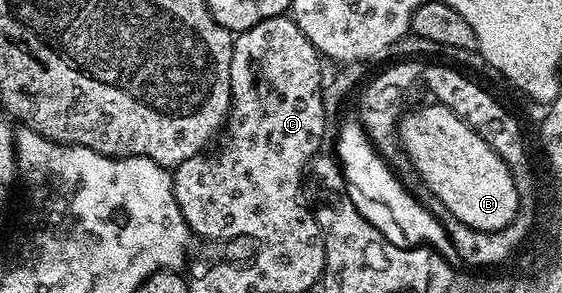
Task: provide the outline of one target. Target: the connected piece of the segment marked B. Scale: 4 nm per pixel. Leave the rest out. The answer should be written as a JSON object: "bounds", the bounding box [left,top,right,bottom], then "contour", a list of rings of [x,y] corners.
{"bounds":[399,104,522,234],"contour":[[[439,104],[431,105],[424,106],[421,110],[409,109],[399,122],[400,145],[409,154],[418,176],[425,182],[430,193],[446,204],[453,219],[486,234],[507,231],[522,210],[517,175],[502,160],[502,156],[498,156],[494,148],[490,148],[490,144],[486,144],[486,140],[482,140],[482,136],[474,132],[474,128],[470,128],[454,112],[450,112],[450,108]]]}

